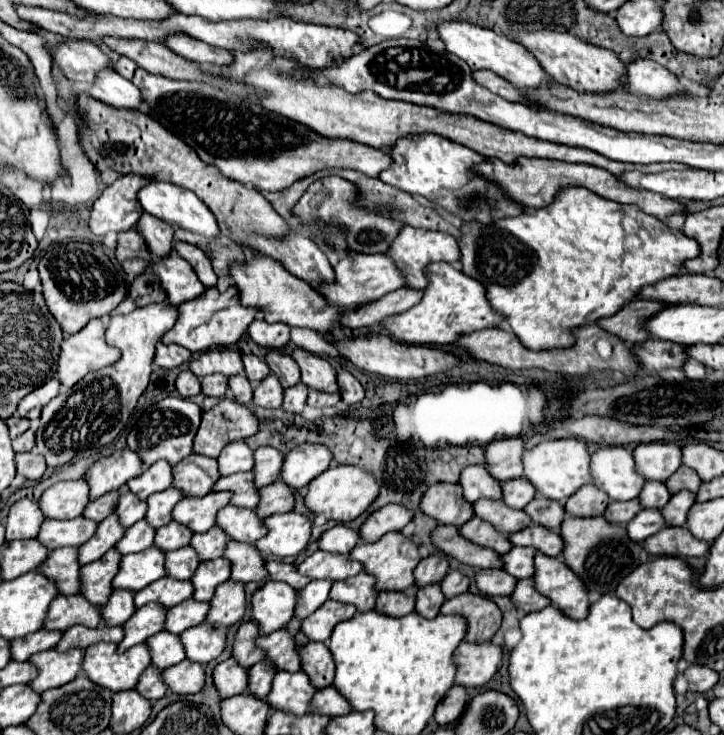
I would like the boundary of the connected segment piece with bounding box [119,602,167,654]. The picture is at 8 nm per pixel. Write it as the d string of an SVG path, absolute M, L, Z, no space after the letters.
M157 602L147 604L143 608L139 608L125 624L125 638L119 644L119 654L129 650L135 644L145 642L149 636L165 630L165 618L167 618L167 608L159 606Z

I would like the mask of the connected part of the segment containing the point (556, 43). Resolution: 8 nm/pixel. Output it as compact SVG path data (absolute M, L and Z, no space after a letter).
M535 30L527 34L517 34L515 40L523 44L539 60L539 64L543 64L543 70L563 86L583 92L607 92L621 88L621 76L625 72L625 64L617 58L615 52L607 48L583 42L581 38L575 38L575 34L553 32L553 30Z

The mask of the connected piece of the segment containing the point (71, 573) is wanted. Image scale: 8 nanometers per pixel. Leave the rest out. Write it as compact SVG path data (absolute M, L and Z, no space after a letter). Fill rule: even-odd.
M67 546L57 548L49 558L39 566L39 572L47 578L53 578L61 594L79 594L81 592L81 564L79 548Z

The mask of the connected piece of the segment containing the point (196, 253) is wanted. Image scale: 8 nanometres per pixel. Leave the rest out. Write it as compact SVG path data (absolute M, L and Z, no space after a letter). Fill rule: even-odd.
M177 242L177 252L179 252L181 258L185 258L185 260L191 264L191 268L195 270L195 274L199 276L199 280L201 280L207 288L211 288L211 286L217 284L217 276L215 276L213 268L211 268L209 258L207 258L197 246L187 244L187 242Z

